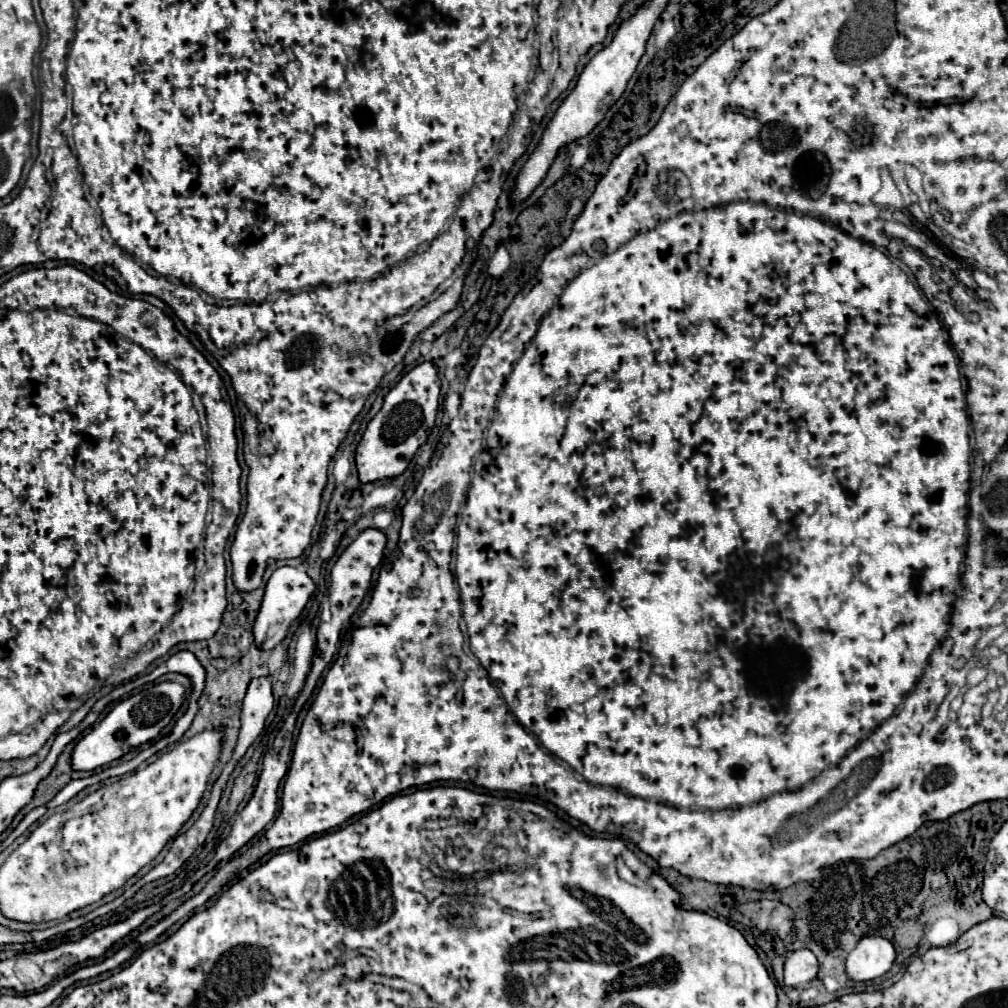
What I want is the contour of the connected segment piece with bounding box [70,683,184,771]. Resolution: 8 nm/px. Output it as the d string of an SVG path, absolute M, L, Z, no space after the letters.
M160 683L154 687L148 687L140 693L134 693L122 701L116 703L116 707L100 721L96 723L74 747L70 763L74 771L94 771L102 765L112 763L114 759L120 759L126 755L132 747L144 745L158 737L158 733L174 719L182 705L184 689L178 683Z

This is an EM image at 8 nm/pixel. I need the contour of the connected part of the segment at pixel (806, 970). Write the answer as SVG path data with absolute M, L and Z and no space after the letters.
M800 949L786 957L784 983L788 987L800 987L800 985L812 981L816 977L816 973L818 973L818 961L812 951Z

